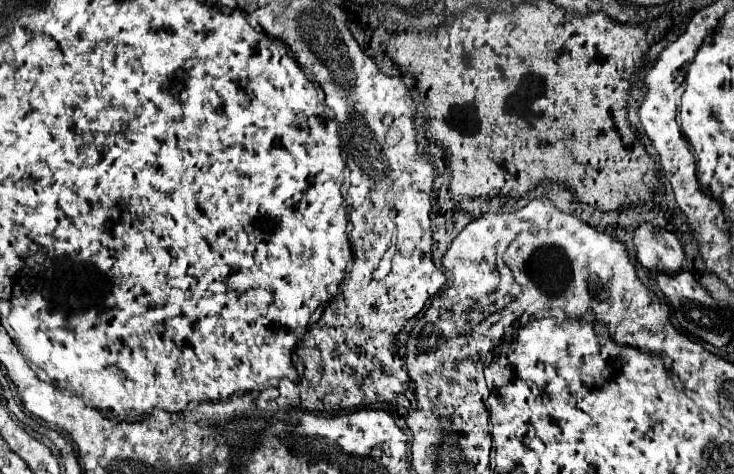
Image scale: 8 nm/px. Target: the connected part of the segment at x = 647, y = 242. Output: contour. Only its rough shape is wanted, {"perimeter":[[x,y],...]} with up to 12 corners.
{"perimeter":[[641,223],[633,231],[645,269],[681,271],[683,249],[665,229]]}

